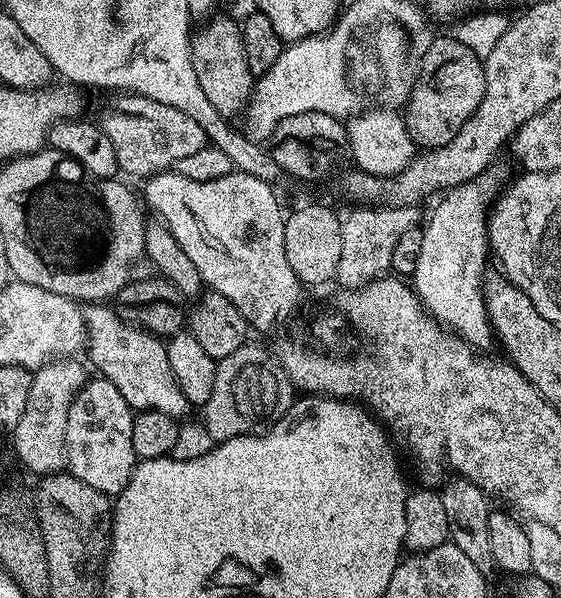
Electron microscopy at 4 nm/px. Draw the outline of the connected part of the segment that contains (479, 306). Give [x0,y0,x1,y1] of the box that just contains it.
[411,169,501,349]

